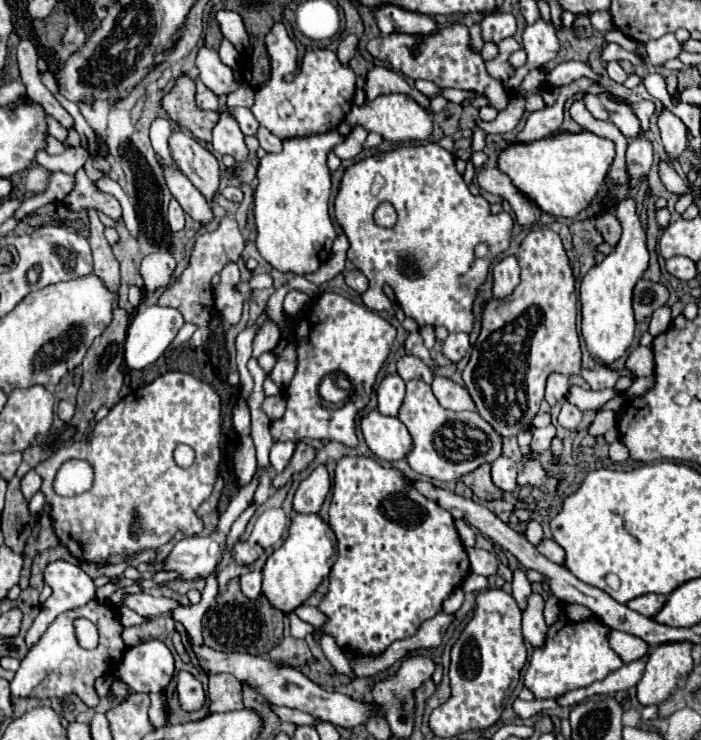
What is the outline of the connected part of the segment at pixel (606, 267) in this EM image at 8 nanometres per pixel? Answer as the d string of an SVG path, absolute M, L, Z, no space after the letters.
M632 197L622 199L616 207L616 219L622 225L622 237L614 251L596 263L580 283L580 311L582 311L582 335L586 339L592 357L598 357L610 367L618 357L622 357L632 343L636 319L632 311L632 291L638 279L648 269L648 247L646 229L638 217L636 201Z

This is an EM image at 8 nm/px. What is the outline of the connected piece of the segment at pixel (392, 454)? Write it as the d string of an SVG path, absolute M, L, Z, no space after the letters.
M370 411L360 419L360 427L368 449L382 461L404 459L410 449L408 429L398 417L382 415L380 411Z

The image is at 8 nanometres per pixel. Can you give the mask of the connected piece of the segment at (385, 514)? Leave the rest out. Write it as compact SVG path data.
M342 457L336 465L332 503L330 503L328 515L330 515L328 523L330 523L330 527L336 533L336 539L338 539L338 559L336 559L332 571L330 571L330 591L326 593L326 597L322 599L318 609L328 615L328 623L324 625L324 631L330 633L340 647L352 647L356 653L364 653L364 655L368 655L368 653L378 655L392 641L410 637L412 633L416 633L416 629L420 627L422 621L434 617L440 611L442 601L454 591L454 587L458 587L462 583L464 575L468 573L470 563L468 563L468 557L464 553L464 547L462 547L462 541L460 541L458 531L454 527L454 519L452 519L450 511L440 507L436 501L424 497L420 491L416 491L412 481L406 479L406 475L396 467L382 467L376 459L368 459L368 457Z

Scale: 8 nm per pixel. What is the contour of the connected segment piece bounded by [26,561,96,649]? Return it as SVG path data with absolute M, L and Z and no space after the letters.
M52 561L44 571L44 581L52 587L52 597L44 603L44 609L34 619L32 627L26 633L26 645L32 649L40 635L48 629L48 625L64 611L76 609L92 601L94 595L94 581L78 567L68 561Z

